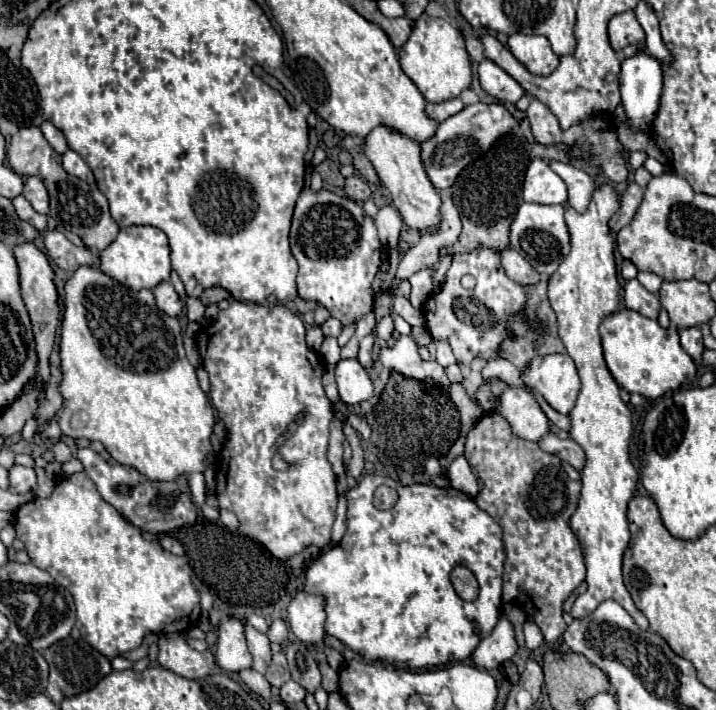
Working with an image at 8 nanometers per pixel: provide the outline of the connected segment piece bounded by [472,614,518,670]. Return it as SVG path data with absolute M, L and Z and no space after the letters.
M502 614L496 628L492 630L492 634L480 642L480 646L478 646L478 650L474 650L472 658L474 658L476 666L492 670L492 668L500 666L504 660L514 658L516 652L518 652L518 644L516 644L514 626L506 618L506 614Z

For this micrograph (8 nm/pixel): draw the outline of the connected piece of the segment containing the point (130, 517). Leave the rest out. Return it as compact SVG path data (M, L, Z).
M92 448L78 450L78 460L84 464L84 470L96 484L100 496L108 504L112 504L132 526L152 534L168 534L176 528L196 522L196 504L190 500L186 476L180 476L174 482L148 482L134 468L122 464L112 466L108 462L102 462Z

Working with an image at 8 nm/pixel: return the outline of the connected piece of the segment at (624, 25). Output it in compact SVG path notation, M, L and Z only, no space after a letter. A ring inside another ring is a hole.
M634 10L622 12L612 18L608 24L608 36L610 36L610 44L616 52L630 44L644 42L644 30L642 30L640 22L636 20Z

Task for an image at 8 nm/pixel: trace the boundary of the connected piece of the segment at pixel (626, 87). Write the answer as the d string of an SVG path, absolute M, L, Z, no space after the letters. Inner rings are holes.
M638 50L634 56L624 58L622 70L620 70L620 94L622 94L624 110L628 114L628 126L634 130L648 128L660 106L662 64L654 56L650 56L646 50Z

